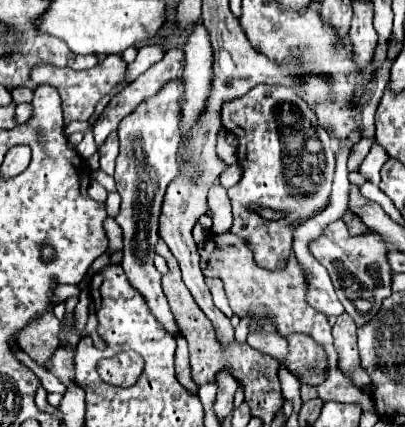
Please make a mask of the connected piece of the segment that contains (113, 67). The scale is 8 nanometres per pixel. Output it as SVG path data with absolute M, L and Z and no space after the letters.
M114 54L114 56L106 56L102 62L98 62L98 66L90 68L90 70L72 70L72 68L56 68L50 64L40 64L34 66L30 72L30 80L34 86L42 86L48 84L52 88L58 88L58 94L62 98L62 112L64 112L64 124L70 124L74 120L88 120L98 104L98 100L108 94L122 78L126 72L126 62L122 60L122 56Z

